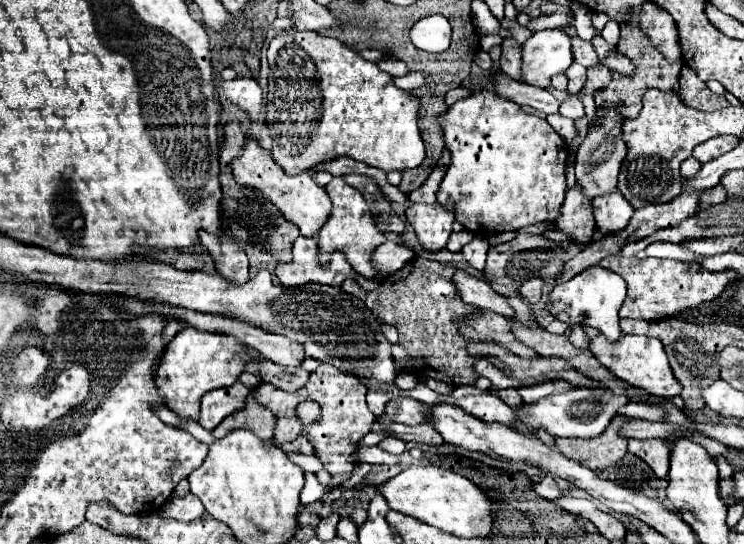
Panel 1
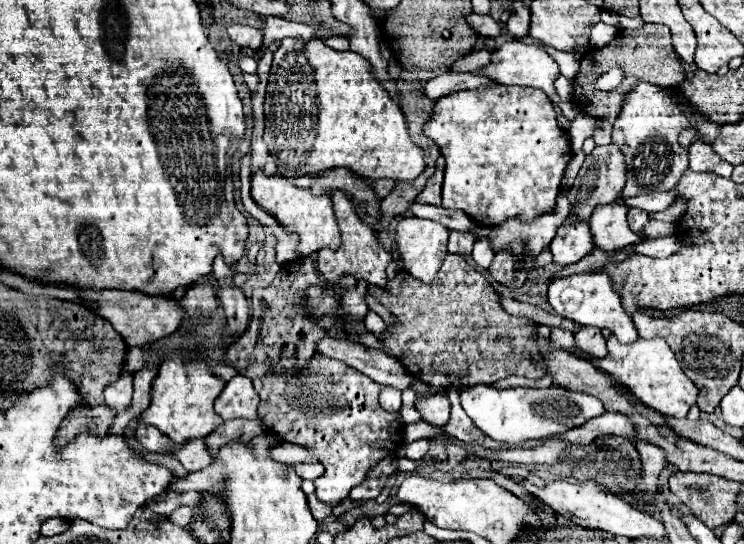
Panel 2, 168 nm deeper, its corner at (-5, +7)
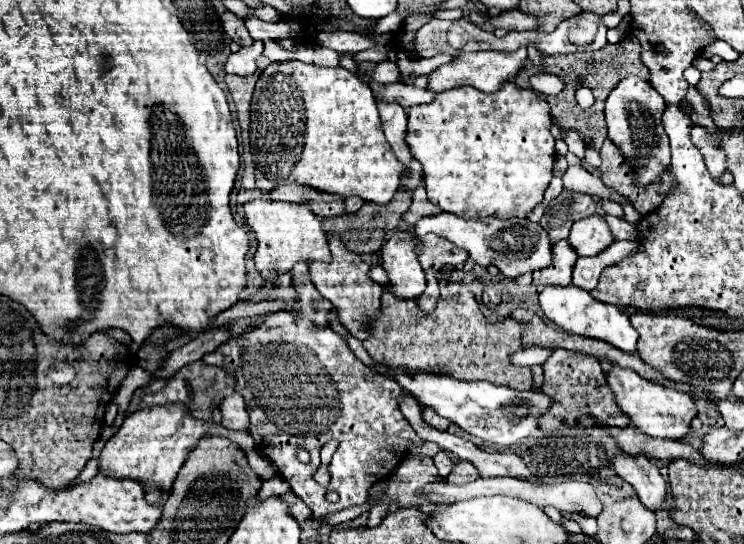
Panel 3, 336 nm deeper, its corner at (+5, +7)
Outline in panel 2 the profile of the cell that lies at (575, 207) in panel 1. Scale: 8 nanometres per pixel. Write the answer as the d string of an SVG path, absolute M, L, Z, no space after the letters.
M572 214L564 222L564 228L556 232L550 252L552 252L552 262L558 266L568 266L584 256L588 256L594 250L594 240L588 228L588 220L584 224L572 224Z

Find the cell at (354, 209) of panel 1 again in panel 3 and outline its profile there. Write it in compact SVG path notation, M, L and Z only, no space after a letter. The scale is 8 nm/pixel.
M330 234L328 242L330 242L330 252L332 252L332 262L328 262L328 264L324 264L324 262L310 262L312 284L318 288L318 292L324 298L328 298L336 306L338 318L348 328L348 332L354 338L364 340L368 334L366 334L366 328L362 326L362 322L364 320L372 320L374 316L378 316L382 286L368 276L370 264L364 262L362 256L354 254L352 250L348 250L344 240L338 234Z

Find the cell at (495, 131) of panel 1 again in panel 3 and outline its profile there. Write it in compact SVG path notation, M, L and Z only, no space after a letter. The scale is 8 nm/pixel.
M506 82L502 90L494 94L464 86L436 94L430 104L412 106L408 110L406 144L410 146L412 156L424 168L428 200L440 206L444 212L464 218L526 218L542 202L552 178L556 152L550 126L550 106L532 90L518 88L514 82Z

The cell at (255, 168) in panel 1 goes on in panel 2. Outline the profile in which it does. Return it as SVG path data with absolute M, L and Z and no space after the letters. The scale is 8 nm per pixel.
M256 172L252 176L252 198L254 202L266 210L270 216L274 216L290 234L298 234L298 256L310 256L322 248L340 248L340 232L332 210L332 200L328 196L312 196L308 190L300 190L292 186L288 178L282 176L266 176L262 172Z

